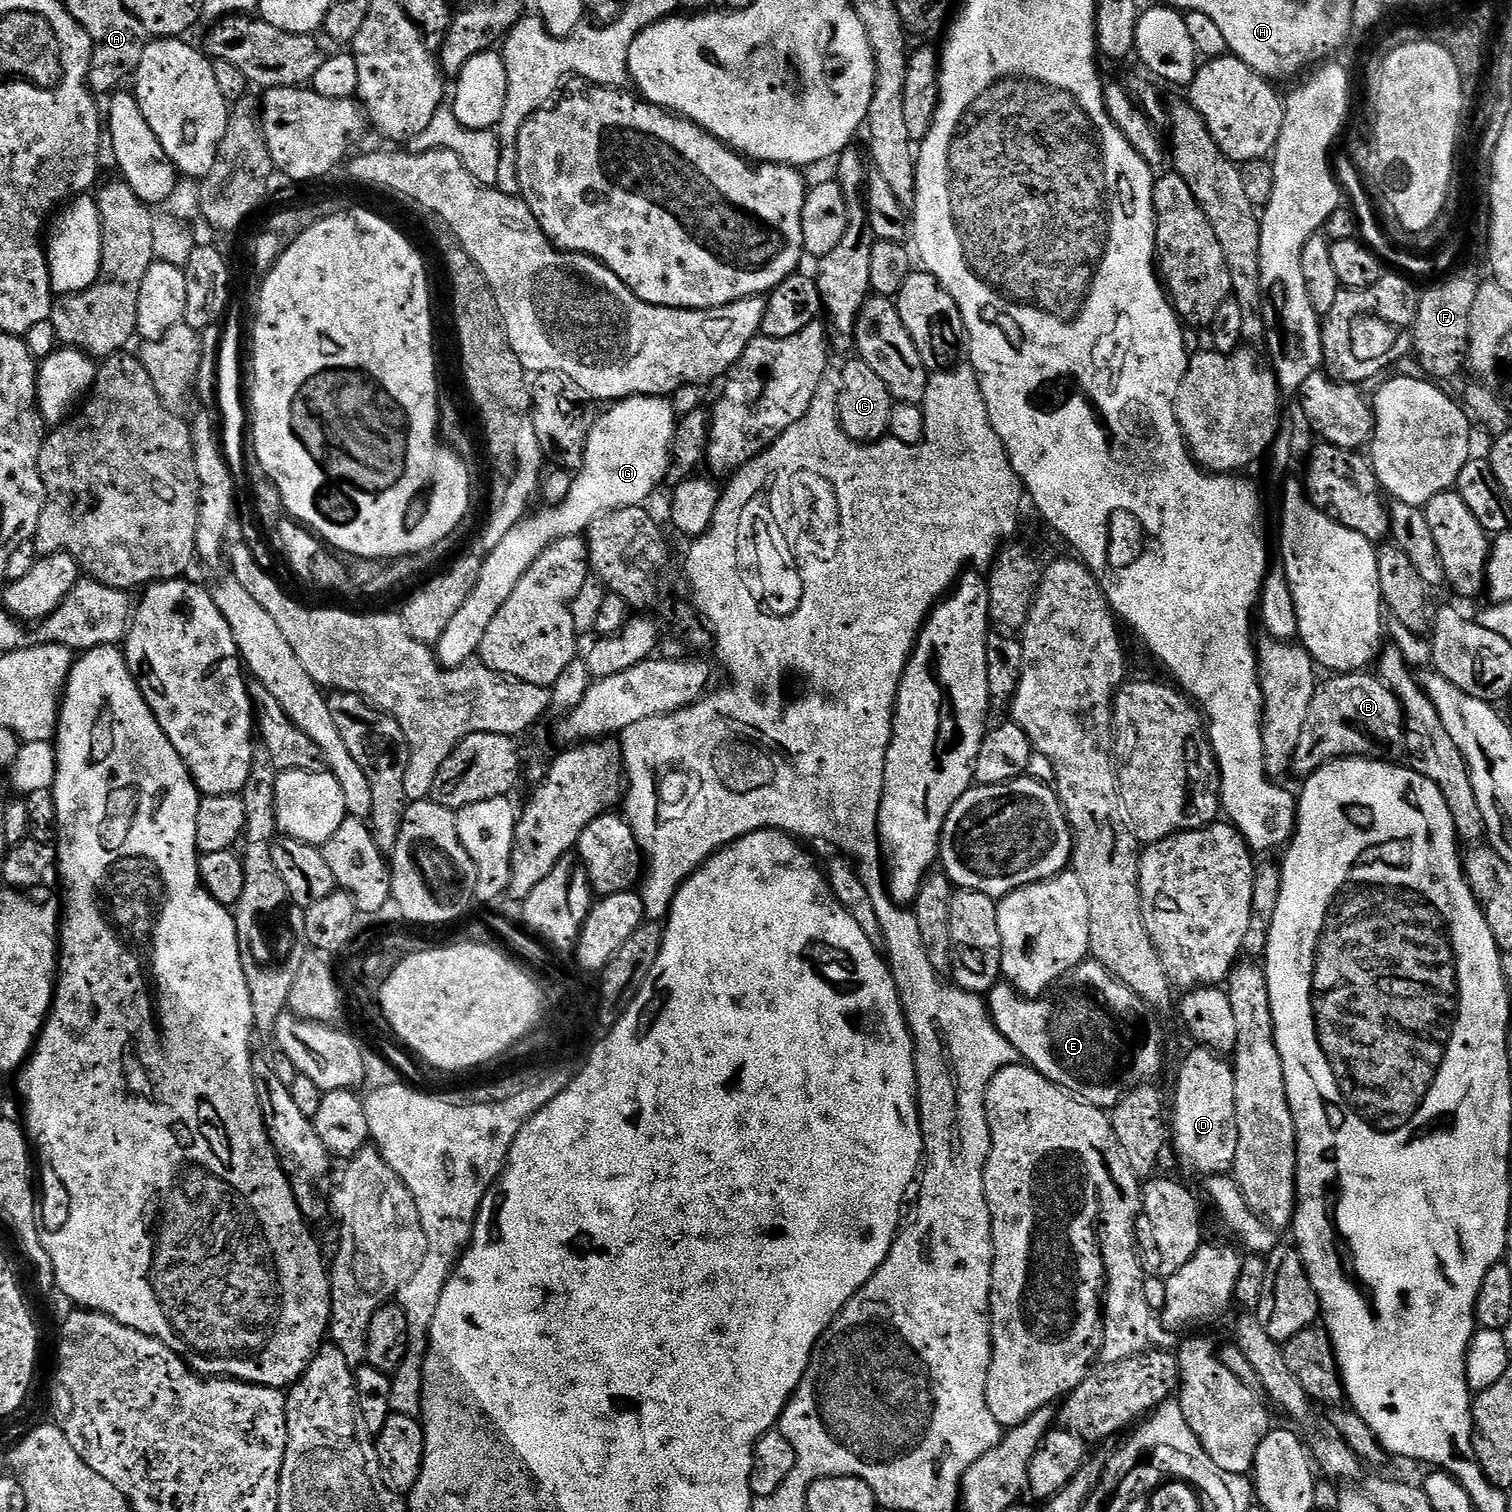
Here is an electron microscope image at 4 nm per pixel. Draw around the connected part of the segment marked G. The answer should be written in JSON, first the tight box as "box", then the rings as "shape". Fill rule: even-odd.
{"box":[434,396,678,668],"shape":[[[629,396],[626,400],[613,403],[609,407],[612,409],[601,420],[599,417],[593,423],[586,442],[584,461],[572,476],[572,485],[566,498],[555,506],[545,507],[545,512],[540,512],[537,516],[531,515],[529,518],[523,519],[506,534],[506,538],[502,539],[498,546],[483,557],[478,582],[474,586],[470,598],[466,598],[462,610],[458,610],[458,614],[454,614],[454,618],[450,618],[450,626],[446,626],[442,638],[434,646],[437,661],[443,667],[457,668],[468,663],[479,653],[482,638],[486,634],[490,622],[494,622],[494,614],[498,614],[498,610],[510,598],[510,594],[514,594],[519,580],[545,550],[552,547],[558,540],[576,538],[587,533],[591,524],[605,512],[617,512],[619,508],[635,508],[643,505],[644,499],[660,483],[662,485],[665,483],[672,455],[672,439],[676,437],[678,423],[678,416],[672,413],[672,408],[668,403],[667,399],[658,396]]]}

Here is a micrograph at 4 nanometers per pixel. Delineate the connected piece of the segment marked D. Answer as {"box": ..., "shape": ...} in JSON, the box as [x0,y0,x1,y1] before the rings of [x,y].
{"box":[1170,1046,1238,1178],"shape":[[[1199,1046],[1193,1047],[1193,1049],[1193,1052],[1180,1064],[1180,1073],[1176,1076],[1176,1097],[1170,1100],[1170,1144],[1173,1149],[1176,1147],[1176,1152],[1180,1155],[1180,1160],[1186,1167],[1201,1172],[1205,1178],[1222,1176],[1231,1173],[1234,1154],[1238,1154],[1238,1122],[1236,1121],[1236,1107],[1234,1106],[1234,1074],[1236,1069],[1229,1061],[1228,1064],[1224,1061],[1227,1059],[1223,1055],[1213,1054],[1209,1049]]]}

